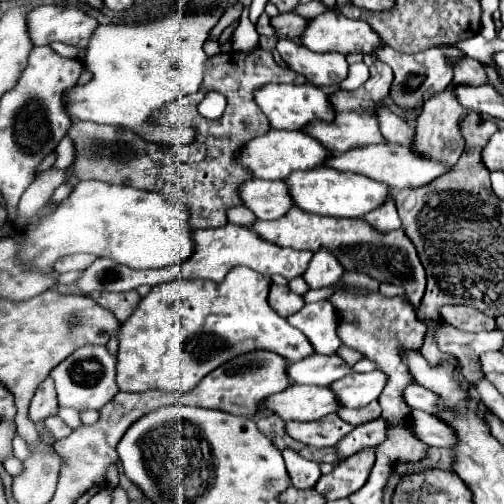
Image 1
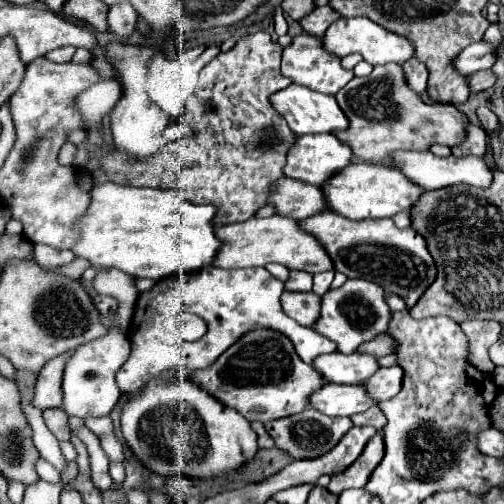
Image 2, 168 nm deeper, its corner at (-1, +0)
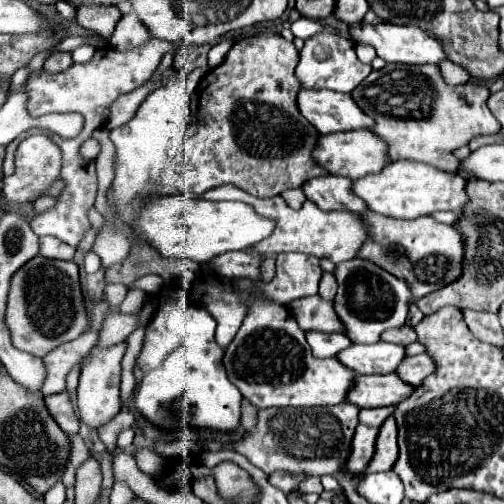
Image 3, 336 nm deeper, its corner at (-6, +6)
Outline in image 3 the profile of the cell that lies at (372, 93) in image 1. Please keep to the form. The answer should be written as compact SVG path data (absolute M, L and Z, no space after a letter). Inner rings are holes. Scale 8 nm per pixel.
M387 64L381 70L373 70L351 96L375 120L371 130L389 144L391 160L415 160L445 172L457 172L459 160L453 156L457 148L467 146L475 136L501 130L499 120L487 108L489 86L479 82L449 86L439 66L433 64Z

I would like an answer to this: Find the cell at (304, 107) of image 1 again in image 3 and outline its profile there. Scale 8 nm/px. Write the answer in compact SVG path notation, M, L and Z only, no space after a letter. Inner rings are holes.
M301 90L297 104L301 114L321 134L373 126L373 118L369 118L349 94L339 94L331 90Z

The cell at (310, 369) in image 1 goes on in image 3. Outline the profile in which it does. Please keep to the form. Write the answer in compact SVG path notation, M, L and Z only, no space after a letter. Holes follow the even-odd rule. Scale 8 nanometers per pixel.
M377 342L371 346L351 344L337 358L359 375L387 374L399 368L405 358L405 348L391 342Z

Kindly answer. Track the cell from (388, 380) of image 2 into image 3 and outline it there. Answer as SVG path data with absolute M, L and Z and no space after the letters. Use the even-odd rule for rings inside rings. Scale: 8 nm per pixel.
M427 352L419 354L419 356L409 356L403 360L403 364L399 366L397 372L405 382L419 386L419 382L423 382L427 376L431 376L435 372L435 362Z

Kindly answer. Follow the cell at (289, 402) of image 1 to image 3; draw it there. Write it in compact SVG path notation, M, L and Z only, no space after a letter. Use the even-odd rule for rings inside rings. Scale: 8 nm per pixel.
M371 374L371 376L357 376L355 384L349 392L349 402L357 404L359 408L381 408L381 406L397 406L415 386L403 382L399 374Z

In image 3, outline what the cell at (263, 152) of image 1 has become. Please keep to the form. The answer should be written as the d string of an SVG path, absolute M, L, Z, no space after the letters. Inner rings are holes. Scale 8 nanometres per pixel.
M351 130L351 132L335 132L321 136L317 148L313 150L313 158L329 174L347 176L351 180L359 180L367 174L377 174L379 170L391 164L391 158L387 156L387 142L371 130Z

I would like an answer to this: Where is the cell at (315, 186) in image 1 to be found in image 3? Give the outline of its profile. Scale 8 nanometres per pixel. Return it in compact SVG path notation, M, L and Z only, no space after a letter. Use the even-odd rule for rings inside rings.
M399 160L399 162L389 164L379 174L371 174L367 178L355 180L353 190L359 198L367 202L367 208L377 214L415 220L415 218L429 216L439 210L461 210L467 204L465 186L467 186L467 178L463 178L461 174L443 172L423 162Z

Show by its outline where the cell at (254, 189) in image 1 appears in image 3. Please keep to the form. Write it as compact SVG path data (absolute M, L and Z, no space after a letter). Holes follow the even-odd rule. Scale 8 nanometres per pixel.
M319 176L303 184L303 192L309 200L317 202L323 210L351 210L351 212L367 212L367 204L355 196L353 180L343 176Z

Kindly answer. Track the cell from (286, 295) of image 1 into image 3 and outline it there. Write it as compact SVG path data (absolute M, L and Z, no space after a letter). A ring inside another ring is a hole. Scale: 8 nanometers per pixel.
M317 294L293 300L289 304L289 310L305 332L315 330L315 332L347 334L347 330L343 330L343 322L339 322L339 316L333 310L333 302L325 302Z

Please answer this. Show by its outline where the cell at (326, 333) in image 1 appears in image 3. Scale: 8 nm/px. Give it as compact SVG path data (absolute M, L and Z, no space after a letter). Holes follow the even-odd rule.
M353 258L353 260L337 264L333 274L337 276L337 282L339 282L339 292L333 302L335 312L347 326L347 336L353 342L357 342L357 344L379 342L379 338L385 330L399 328L405 324L413 296L401 278L387 274L387 270L375 266L373 262L367 262L363 258Z

